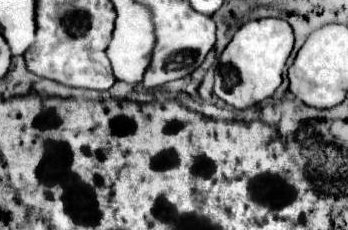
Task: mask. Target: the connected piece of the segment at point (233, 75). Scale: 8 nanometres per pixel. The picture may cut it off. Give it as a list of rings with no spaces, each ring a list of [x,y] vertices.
[[[258,19],[244,23],[234,33],[234,39],[228,43],[228,47],[220,57],[220,65],[216,69],[214,93],[234,109],[242,109],[242,89],[246,109],[264,101],[264,95],[272,97],[282,83],[282,73],[292,53],[292,47],[294,47],[294,33],[284,19]]]

